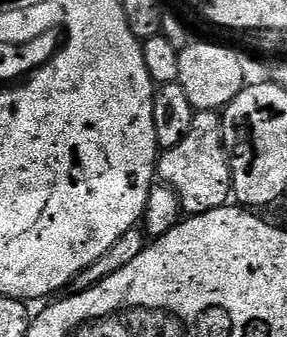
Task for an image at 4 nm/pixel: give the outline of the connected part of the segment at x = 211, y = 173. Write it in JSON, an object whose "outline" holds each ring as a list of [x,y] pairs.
{"outline":[[[192,132],[180,140],[176,148],[165,151],[158,159],[156,174],[170,189],[178,194],[183,211],[193,216],[212,212],[216,208],[227,205],[232,198],[232,172],[230,160],[226,157],[226,146],[222,142],[221,133],[198,134]]]}

